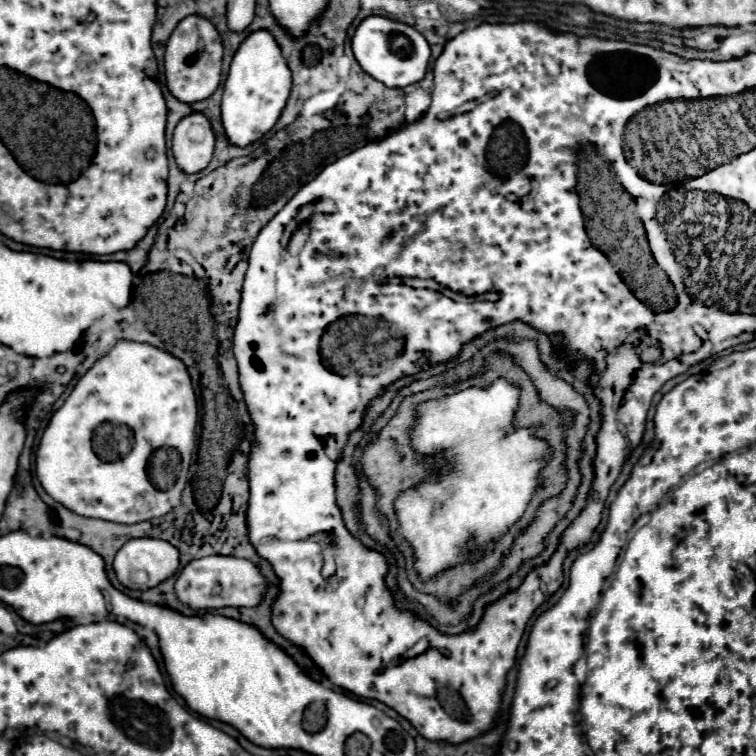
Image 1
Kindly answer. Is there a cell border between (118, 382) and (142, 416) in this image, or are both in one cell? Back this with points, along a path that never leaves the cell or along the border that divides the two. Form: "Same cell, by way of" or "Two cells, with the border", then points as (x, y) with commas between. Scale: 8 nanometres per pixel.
Same cell, by way of (133, 397)

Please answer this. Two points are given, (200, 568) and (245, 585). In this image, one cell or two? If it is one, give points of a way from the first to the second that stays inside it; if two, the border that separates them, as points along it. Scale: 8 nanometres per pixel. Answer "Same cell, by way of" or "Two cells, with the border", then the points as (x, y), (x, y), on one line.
Same cell, by way of (223, 565)

